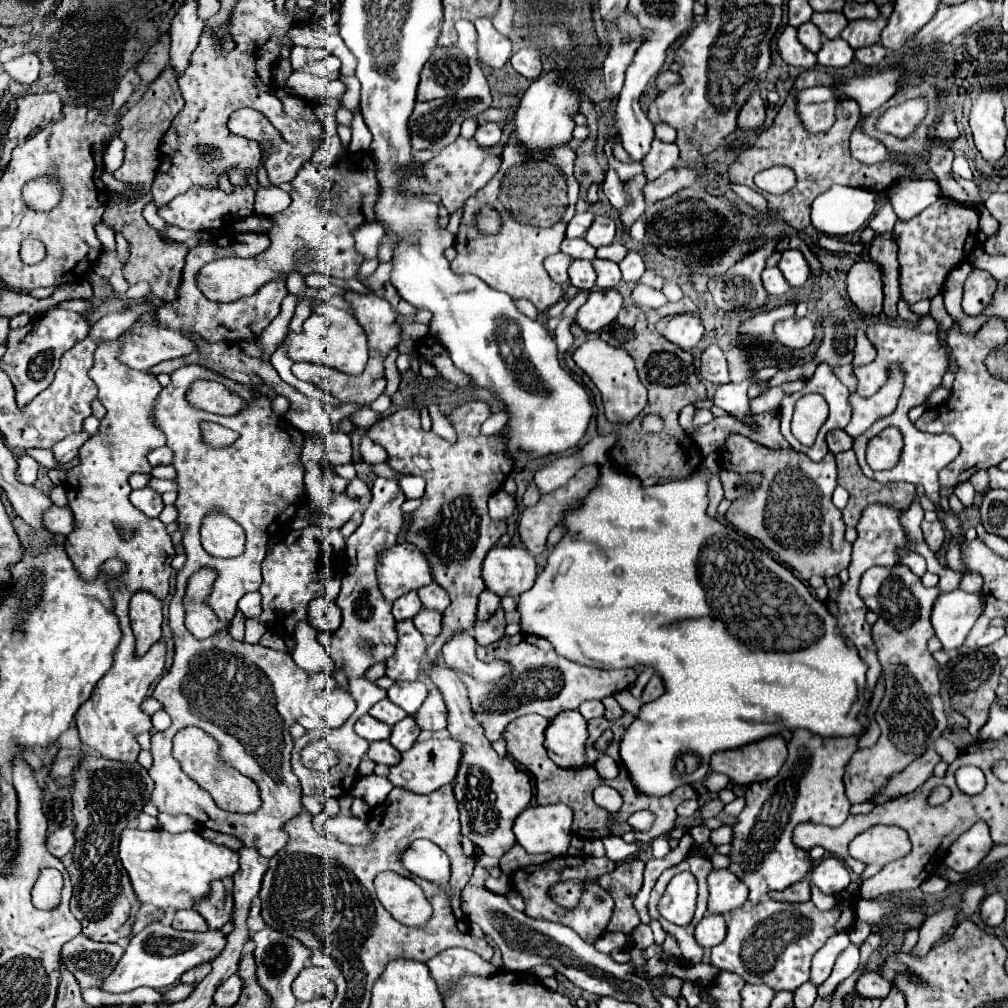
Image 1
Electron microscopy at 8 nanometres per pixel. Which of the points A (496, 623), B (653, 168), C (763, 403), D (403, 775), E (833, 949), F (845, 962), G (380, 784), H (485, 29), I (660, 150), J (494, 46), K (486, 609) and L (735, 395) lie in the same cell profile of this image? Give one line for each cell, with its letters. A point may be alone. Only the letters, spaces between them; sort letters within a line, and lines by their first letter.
A
B I
C
D
E
F
G
H J
K
L

